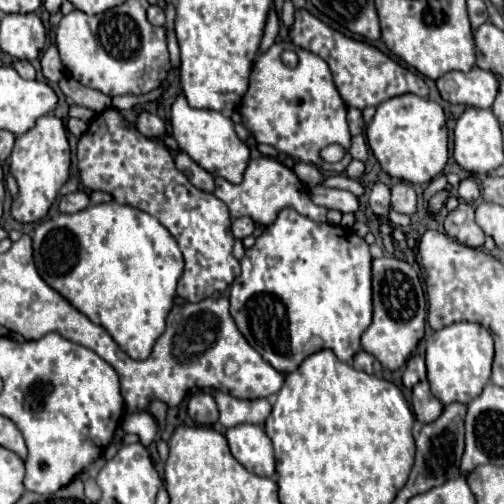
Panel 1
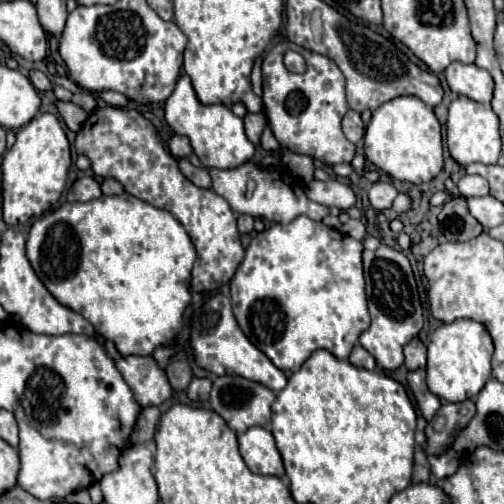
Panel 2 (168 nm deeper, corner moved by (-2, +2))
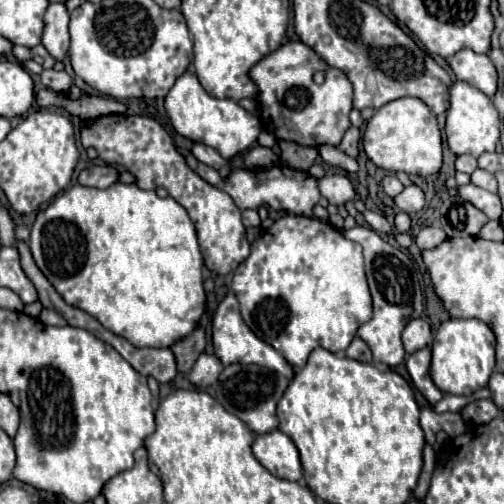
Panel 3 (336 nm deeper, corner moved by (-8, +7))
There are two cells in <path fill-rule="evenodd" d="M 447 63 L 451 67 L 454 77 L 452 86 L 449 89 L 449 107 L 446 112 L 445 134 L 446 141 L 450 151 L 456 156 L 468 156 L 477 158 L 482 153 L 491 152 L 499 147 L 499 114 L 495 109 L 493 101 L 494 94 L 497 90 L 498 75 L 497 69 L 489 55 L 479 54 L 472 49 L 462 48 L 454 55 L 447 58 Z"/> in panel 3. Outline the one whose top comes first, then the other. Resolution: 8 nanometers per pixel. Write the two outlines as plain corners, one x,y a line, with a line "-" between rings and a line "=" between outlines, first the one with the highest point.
462,48
447,58
447,63
453,71
454,79
464,81
485,93
488,98
493,98
499,78
489,55
=
453,80
449,89
449,107
446,112
445,134
450,151
456,156
477,158
482,153
499,147
499,114
493,101
470,84

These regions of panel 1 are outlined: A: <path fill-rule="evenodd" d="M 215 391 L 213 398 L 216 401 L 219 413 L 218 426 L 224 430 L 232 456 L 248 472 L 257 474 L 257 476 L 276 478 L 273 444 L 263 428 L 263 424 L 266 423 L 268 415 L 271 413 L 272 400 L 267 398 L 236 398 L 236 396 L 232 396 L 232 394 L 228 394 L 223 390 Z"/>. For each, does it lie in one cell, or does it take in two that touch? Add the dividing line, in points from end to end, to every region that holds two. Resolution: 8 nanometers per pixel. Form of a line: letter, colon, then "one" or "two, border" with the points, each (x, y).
A: two, border (262, 427), (256, 423), (245, 422), (224, 430)

